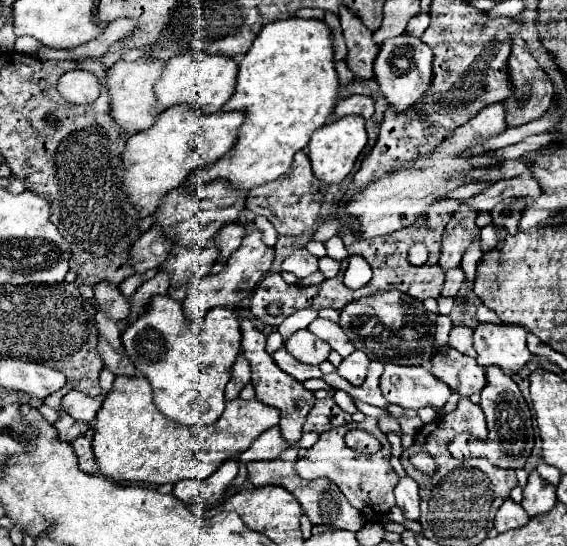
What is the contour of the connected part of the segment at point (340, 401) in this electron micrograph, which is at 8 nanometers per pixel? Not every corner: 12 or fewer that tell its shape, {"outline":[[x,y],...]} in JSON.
{"outline":[[337,389],[333,399],[343,411],[355,413],[353,399],[345,391]]}

